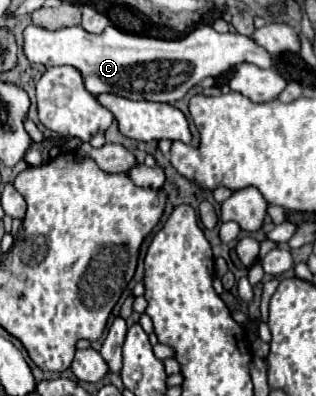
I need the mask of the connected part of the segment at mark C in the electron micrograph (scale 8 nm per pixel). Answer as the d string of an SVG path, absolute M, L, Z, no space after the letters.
M29 25L25 29L23 53L31 63L47 67L75 67L83 75L85 89L93 95L113 93L127 99L145 99L169 105L183 99L185 93L205 77L219 77L239 63L253 63L263 69L273 67L271 55L253 39L239 33L217 33L211 25L199 25L187 37L175 41L125 33L113 25L99 35L87 33L81 27L47 31L43 27Z

